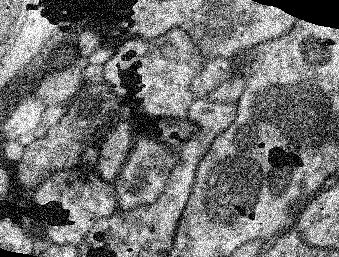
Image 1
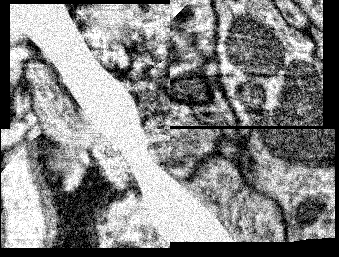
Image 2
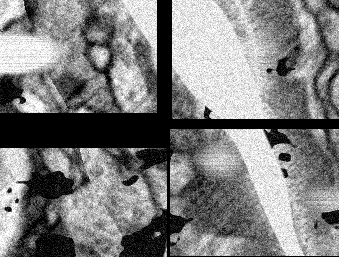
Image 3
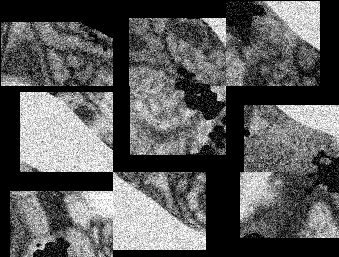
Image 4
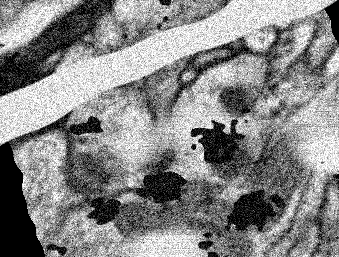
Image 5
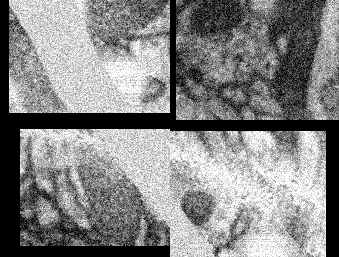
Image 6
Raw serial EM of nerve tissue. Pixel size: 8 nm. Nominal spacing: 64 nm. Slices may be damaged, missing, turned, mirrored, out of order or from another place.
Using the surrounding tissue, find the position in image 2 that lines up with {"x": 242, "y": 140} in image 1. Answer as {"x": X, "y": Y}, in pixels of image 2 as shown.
{"x": 251, "y": 94}

